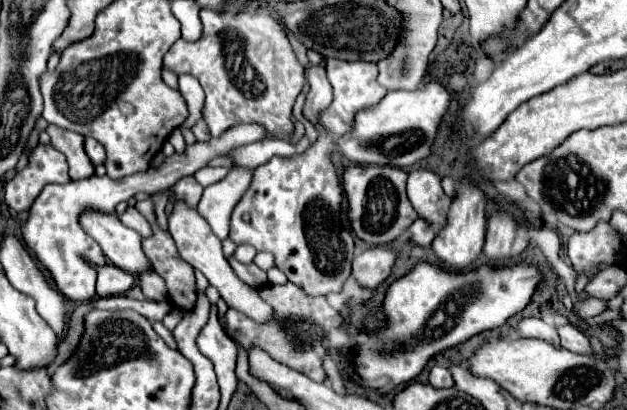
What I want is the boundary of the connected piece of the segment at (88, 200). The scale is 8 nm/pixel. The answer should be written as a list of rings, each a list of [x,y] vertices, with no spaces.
[[[259,123],[233,125],[221,137],[211,137],[209,141],[195,141],[193,145],[187,145],[183,153],[173,153],[165,157],[165,161],[159,167],[149,167],[145,173],[137,173],[117,181],[109,179],[107,175],[105,177],[93,175],[89,179],[69,181],[65,185],[45,185],[29,209],[29,219],[21,227],[21,235],[27,247],[35,253],[37,261],[51,273],[55,285],[59,287],[59,293],[63,293],[71,301],[89,301],[91,297],[95,297],[97,267],[105,265],[105,257],[99,245],[91,237],[87,237],[87,233],[79,225],[79,217],[87,209],[95,209],[99,213],[111,213],[115,211],[117,203],[131,199],[139,191],[155,193],[155,191],[169,189],[181,177],[193,175],[197,169],[205,167],[211,159],[223,157],[237,147],[243,147],[253,141],[263,141],[263,139],[273,139],[273,137],[267,135],[267,129]]]

